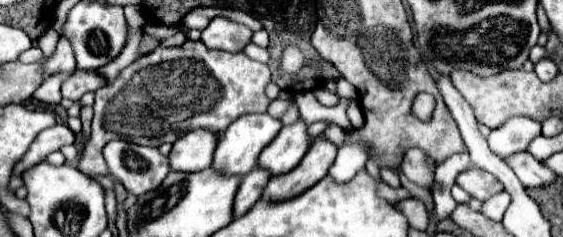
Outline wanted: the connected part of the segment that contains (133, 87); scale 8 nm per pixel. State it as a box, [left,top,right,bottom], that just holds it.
[77,40,271,174]

